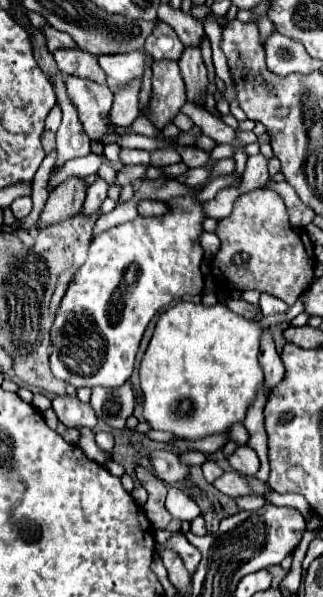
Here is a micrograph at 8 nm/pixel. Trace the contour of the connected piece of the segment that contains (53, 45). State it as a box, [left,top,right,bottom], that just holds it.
[44,26,76,52]

